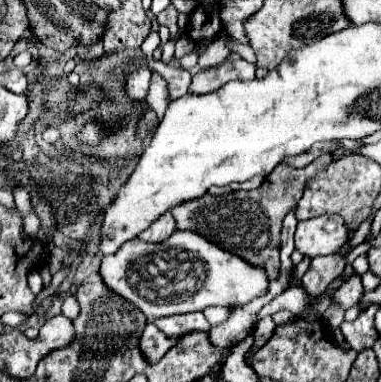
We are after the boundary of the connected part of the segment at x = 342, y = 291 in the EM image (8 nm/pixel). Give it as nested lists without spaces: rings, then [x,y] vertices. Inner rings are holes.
[[[351,275],[351,277],[333,293],[333,299],[335,299],[335,303],[337,303],[343,311],[347,311],[349,307],[353,307],[353,305],[359,303],[361,295],[363,295],[361,277],[359,277],[359,275]]]

